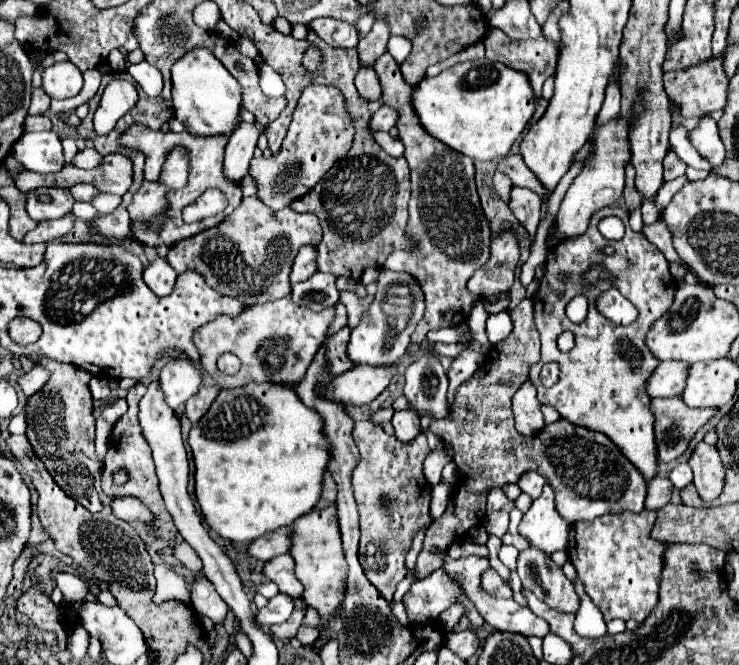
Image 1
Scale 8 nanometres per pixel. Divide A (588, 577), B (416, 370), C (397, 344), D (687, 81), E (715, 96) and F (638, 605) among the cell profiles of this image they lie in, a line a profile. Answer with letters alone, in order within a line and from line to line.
A F
B
C
D E

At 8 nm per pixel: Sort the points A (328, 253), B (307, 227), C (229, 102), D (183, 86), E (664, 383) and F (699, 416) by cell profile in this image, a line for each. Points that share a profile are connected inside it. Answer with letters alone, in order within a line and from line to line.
A
B
C D
E
F

